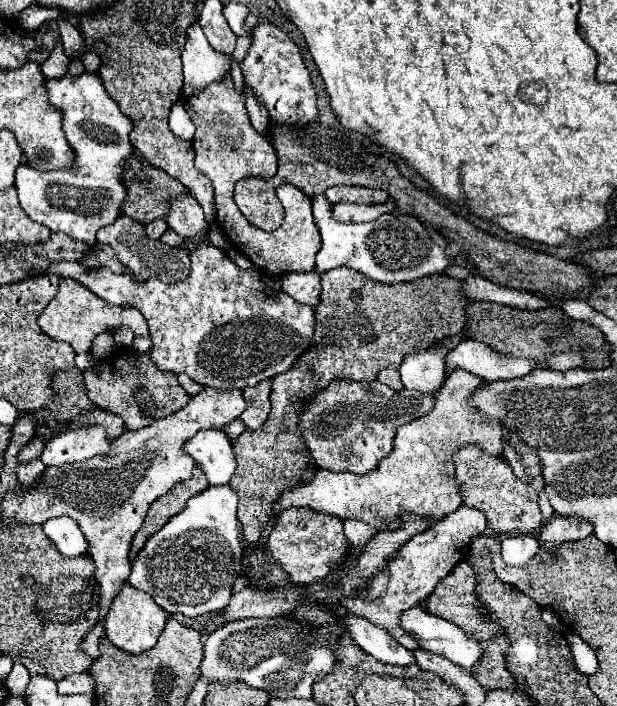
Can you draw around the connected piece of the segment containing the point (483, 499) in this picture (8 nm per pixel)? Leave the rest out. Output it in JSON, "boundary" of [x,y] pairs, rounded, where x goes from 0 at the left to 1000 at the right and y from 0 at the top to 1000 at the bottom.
{"boundary":[[[752,630],[739,644],[739,678],[746,684],[749,715],[775,721],[788,729],[794,746],[807,758],[823,755],[869,755],[878,746],[878,729],[872,718],[872,695],[865,687],[843,681],[827,659],[814,647],[794,647],[781,633]]]}

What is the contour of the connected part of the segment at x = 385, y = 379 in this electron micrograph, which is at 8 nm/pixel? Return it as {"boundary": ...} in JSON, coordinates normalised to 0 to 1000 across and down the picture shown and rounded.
{"boundary":[[[629,520],[629,523],[616,525],[613,540],[616,540],[616,542],[626,542],[626,545],[629,545],[629,548],[635,548],[639,554],[655,551],[655,545],[648,542],[648,528],[645,528],[645,523],[635,523],[635,520]]]}

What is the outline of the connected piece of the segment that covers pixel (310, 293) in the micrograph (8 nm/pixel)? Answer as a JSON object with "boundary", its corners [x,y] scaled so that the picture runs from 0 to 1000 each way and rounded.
{"boundary":[[[512,381],[502,387],[467,387],[457,392],[457,412],[473,424],[509,435],[519,429],[519,387]]]}

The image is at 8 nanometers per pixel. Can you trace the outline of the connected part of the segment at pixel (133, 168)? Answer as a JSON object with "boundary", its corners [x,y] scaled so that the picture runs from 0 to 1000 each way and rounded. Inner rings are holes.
{"boundary":[[[230,222],[214,225],[214,231],[207,228],[207,242],[201,245],[201,259],[207,265],[207,282],[198,290],[198,302],[227,316],[243,316],[243,313],[263,310],[272,302],[279,282],[305,276],[305,268],[295,259],[285,259],[285,254],[276,254],[266,242],[246,237]]]}

